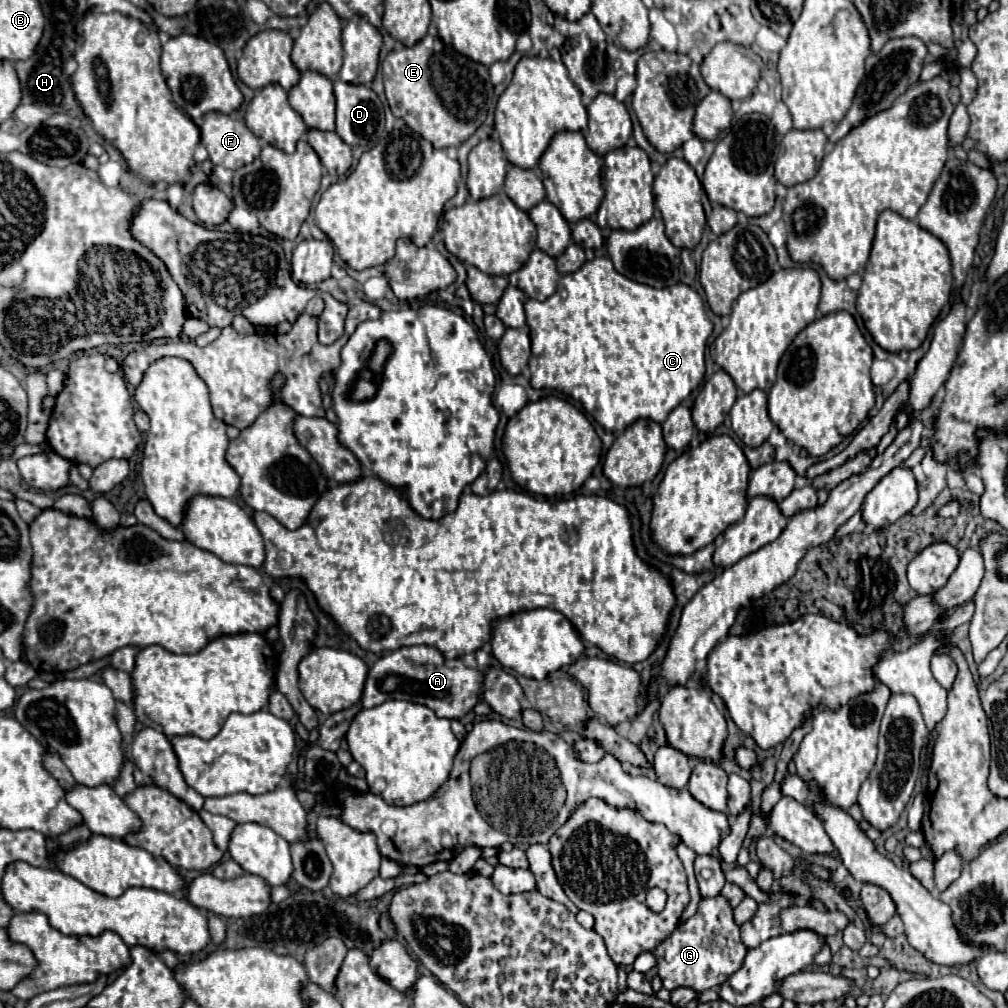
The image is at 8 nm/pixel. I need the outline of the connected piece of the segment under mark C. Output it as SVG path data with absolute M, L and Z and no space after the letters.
M596 257L594 261L586 261L574 275L564 275L560 279L558 291L548 297L546 301L536 301L536 299L528 299L524 304L526 314L526 325L530 333L531 341L531 357L528 367L531 372L530 385L534 389L556 389L562 391L568 397L572 397L574 401L582 403L582 407L594 417L594 421L598 425L602 425L606 431L610 433L620 433L624 431L628 425L632 425L636 419L650 419L656 423L662 423L668 413L678 407L684 399L690 397L690 393L702 383L704 377L704 351L706 351L706 339L712 333L712 323L706 317L704 311L704 303L700 299L700 295L688 287L688 285L672 285L672 287L664 287L664 289L654 289L648 285L640 285L636 281L630 281L628 277L616 273L616 269L612 267L612 261L608 257Z

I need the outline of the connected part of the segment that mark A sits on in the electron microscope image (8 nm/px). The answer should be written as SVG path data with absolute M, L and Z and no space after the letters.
M428 645L400 647L398 651L382 655L368 671L360 707L370 709L388 699L406 699L430 707L438 717L460 719L482 695L482 673L466 667L460 659L446 659L438 649Z

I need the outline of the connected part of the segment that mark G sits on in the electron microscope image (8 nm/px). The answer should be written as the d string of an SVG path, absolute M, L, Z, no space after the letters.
M704 897L696 915L678 925L676 931L654 949L654 955L658 959L664 989L672 991L676 987L690 987L696 993L702 993L714 985L722 985L732 973L736 973L744 963L746 951L728 901L724 897Z

